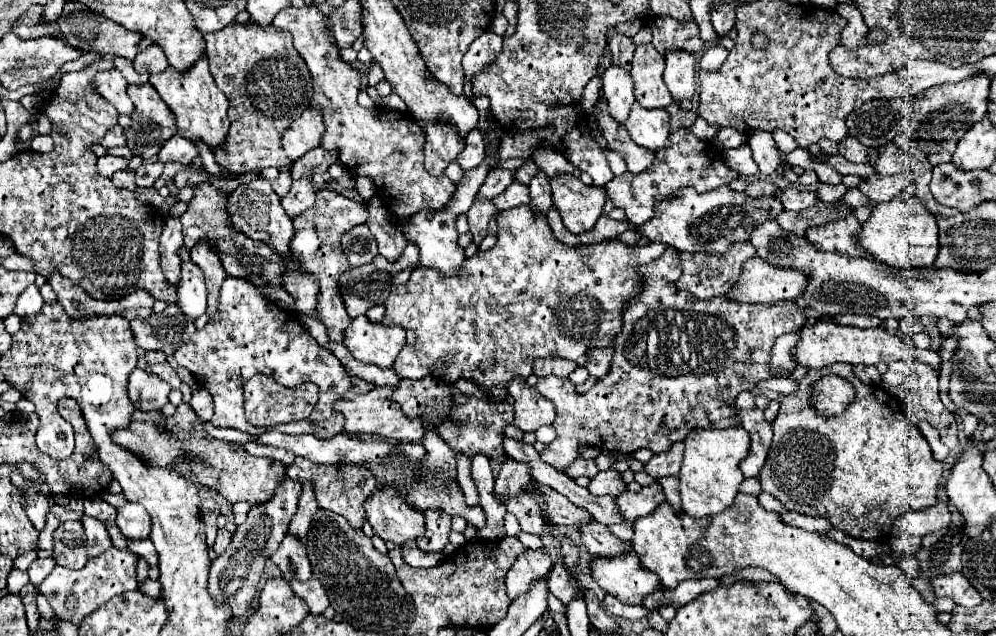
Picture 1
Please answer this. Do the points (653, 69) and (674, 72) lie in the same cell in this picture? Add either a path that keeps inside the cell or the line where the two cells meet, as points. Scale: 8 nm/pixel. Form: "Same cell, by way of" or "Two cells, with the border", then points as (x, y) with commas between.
Two cells, with the border (664, 54), (666, 64), (664, 66), (663, 79), (664, 82), (667, 84), (668, 90), (671, 92), (672, 98), (675, 101)

